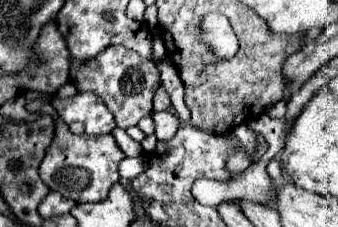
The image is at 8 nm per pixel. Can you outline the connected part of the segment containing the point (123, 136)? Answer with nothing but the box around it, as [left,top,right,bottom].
[113,128,143,156]

